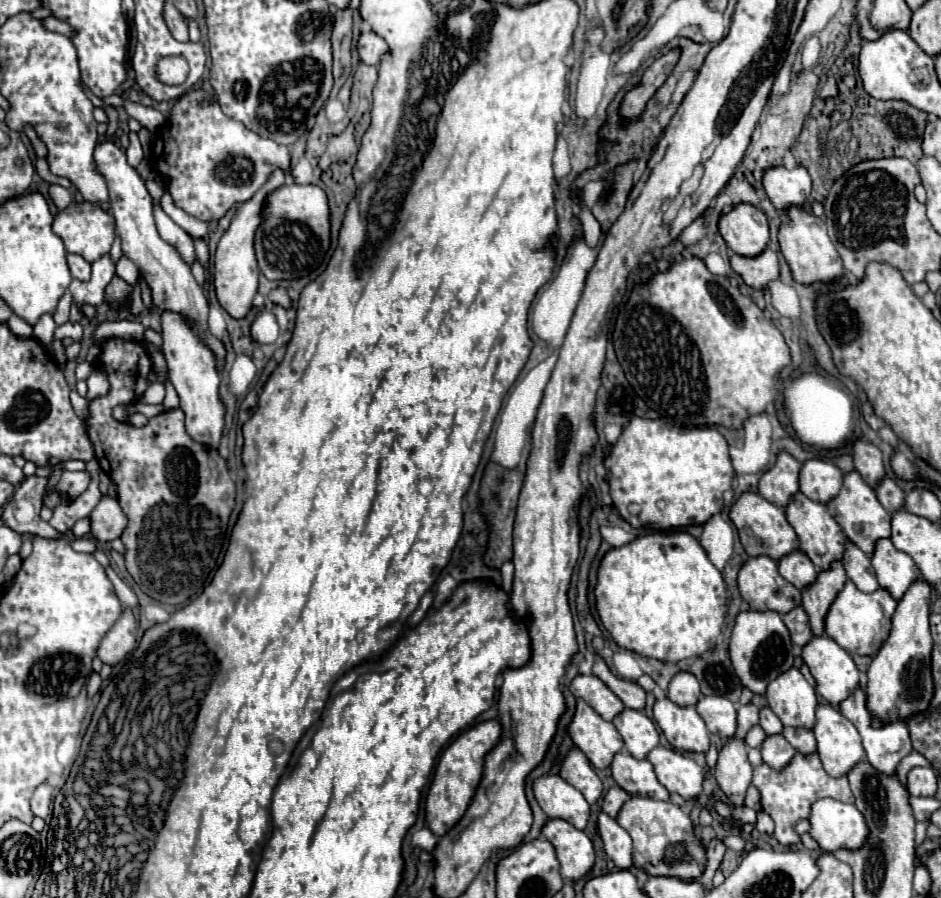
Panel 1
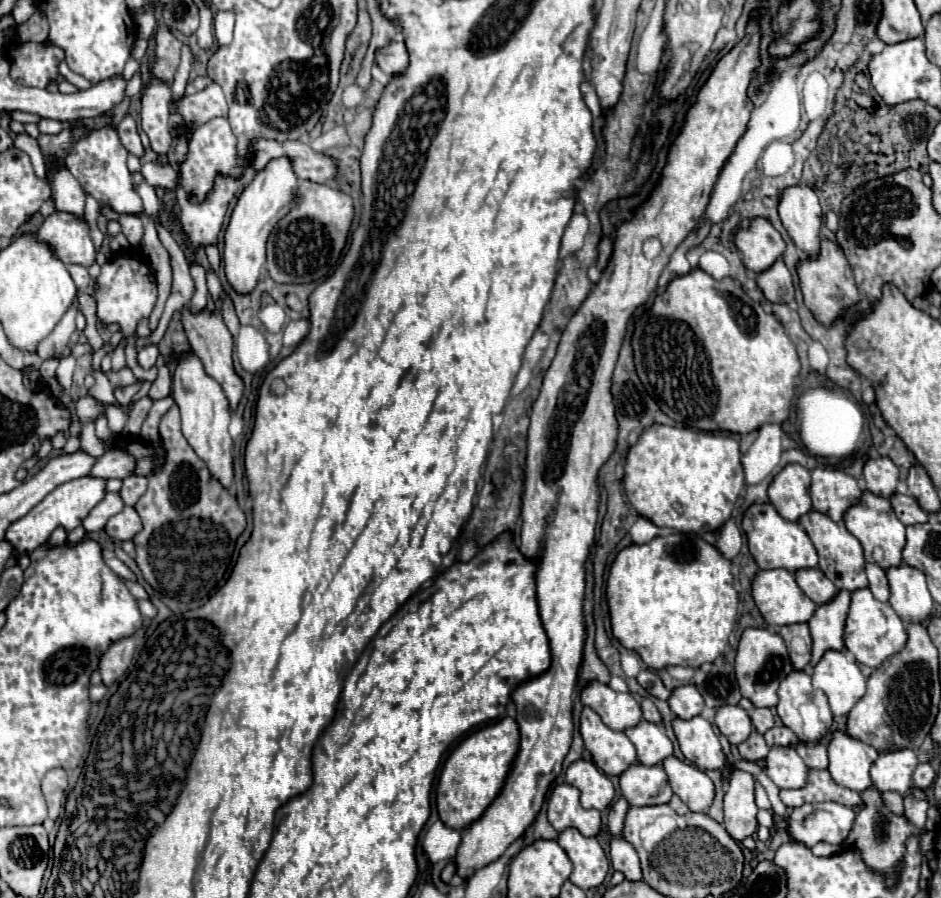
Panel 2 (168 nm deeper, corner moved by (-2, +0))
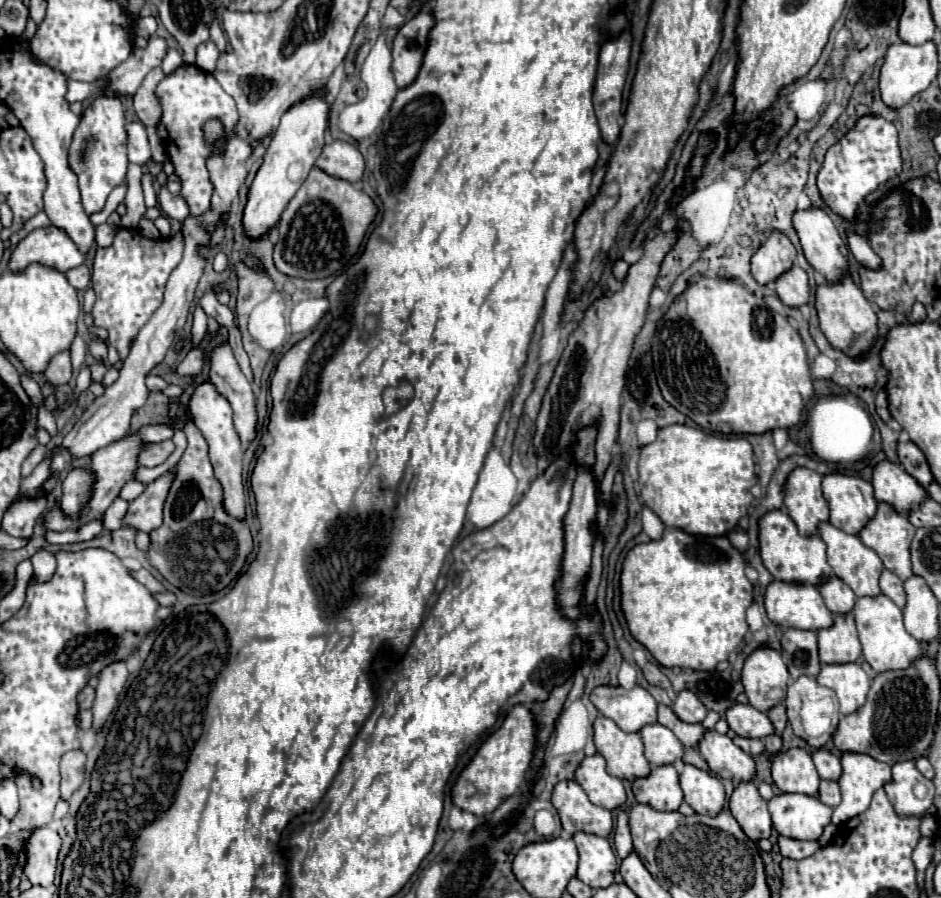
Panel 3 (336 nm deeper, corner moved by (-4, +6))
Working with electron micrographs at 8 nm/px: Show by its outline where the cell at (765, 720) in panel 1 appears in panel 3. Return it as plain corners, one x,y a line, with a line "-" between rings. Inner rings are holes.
772,734
772,736
766,736
764,738
764,746
766,746
766,752
768,754
778,754
782,750
782,738
778,734

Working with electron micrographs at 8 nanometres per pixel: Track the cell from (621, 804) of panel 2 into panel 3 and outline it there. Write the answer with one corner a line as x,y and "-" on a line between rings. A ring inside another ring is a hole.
626,812
618,814
618,826
616,826
616,832
614,832
614,846
616,846
616,852
618,852
620,858
626,858
634,850

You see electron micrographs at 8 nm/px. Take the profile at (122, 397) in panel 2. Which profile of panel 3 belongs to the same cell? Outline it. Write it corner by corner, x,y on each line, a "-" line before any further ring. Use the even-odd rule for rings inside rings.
172,440
160,442
160,444
150,444
148,448
144,448
144,452
140,452
140,464
142,466
158,466
172,452
174,452
174,442

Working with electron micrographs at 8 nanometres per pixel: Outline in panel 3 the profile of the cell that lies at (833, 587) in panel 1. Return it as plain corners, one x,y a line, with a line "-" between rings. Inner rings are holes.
836,616
834,626
818,632
818,648
822,664
848,664
858,662
862,646
858,640
854,616

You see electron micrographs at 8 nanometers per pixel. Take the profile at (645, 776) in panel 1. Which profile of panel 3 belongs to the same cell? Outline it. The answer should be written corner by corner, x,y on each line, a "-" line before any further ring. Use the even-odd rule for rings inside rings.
658,766
648,778
632,782
632,790
640,804
648,804
660,812
678,810
684,800
674,766

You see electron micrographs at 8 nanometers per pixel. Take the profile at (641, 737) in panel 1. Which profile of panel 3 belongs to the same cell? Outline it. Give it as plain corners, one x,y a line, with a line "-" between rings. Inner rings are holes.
648,724
640,730
642,742
646,746
646,758
650,766
666,766
682,758
684,746
674,736
674,732
662,724

